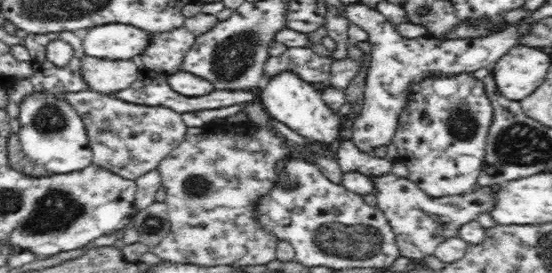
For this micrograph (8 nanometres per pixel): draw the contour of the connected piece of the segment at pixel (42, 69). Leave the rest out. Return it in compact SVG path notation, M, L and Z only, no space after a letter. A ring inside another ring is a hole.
M60 31L57 33L27 34L23 45L31 55L30 64L34 74L29 78L34 92L62 94L65 92L89 91L88 83L81 73L81 62L84 47L82 33ZM53 40L63 40L69 43L76 52L66 66L59 67L47 59L45 47Z

